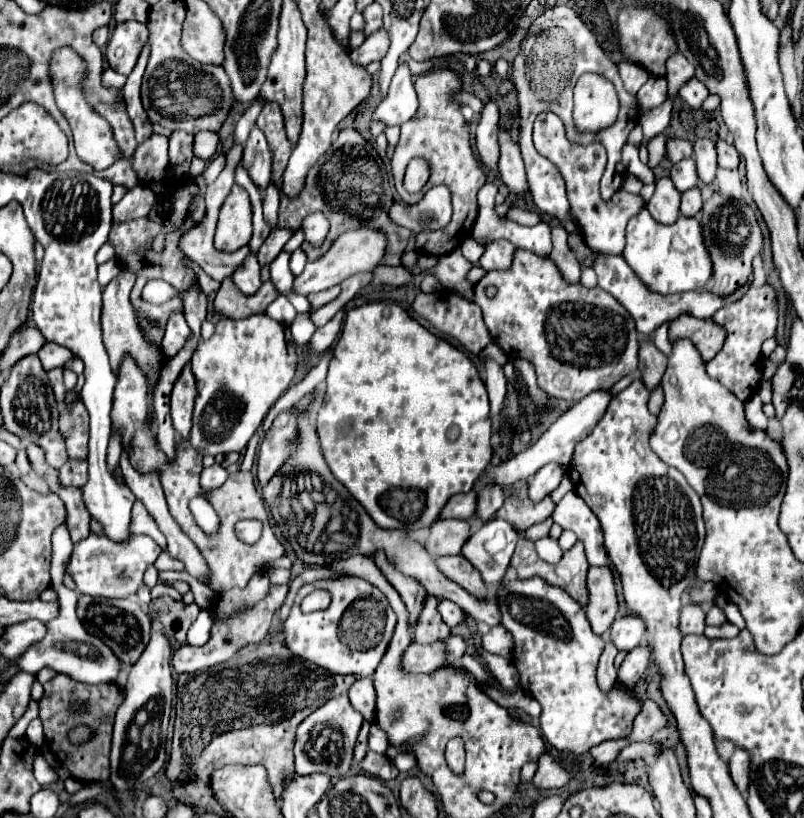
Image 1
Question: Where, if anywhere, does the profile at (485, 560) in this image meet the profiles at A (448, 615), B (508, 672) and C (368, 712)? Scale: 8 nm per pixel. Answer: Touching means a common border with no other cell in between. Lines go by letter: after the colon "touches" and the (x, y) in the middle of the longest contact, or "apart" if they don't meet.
A: apart
B: apart
C: apart

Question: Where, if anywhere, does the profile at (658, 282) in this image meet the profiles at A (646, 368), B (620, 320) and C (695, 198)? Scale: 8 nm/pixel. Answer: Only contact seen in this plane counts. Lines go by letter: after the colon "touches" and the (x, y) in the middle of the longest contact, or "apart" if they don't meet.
A: apart
B: apart
C: touches (687, 216)

